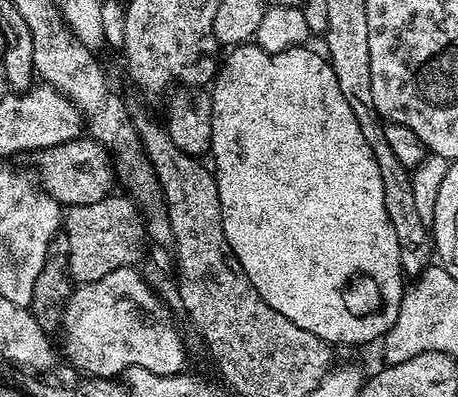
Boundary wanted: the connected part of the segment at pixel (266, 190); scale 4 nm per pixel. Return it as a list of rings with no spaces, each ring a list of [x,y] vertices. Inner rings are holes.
[[[254,42],[231,47],[230,57],[227,60],[225,57],[218,75],[212,81],[208,92],[212,108],[209,155],[214,156],[212,171],[220,190],[224,234],[228,238],[228,246],[232,246],[232,254],[236,254],[240,266],[244,266],[248,282],[256,286],[256,294],[260,294],[260,298],[264,298],[264,302],[268,302],[268,306],[272,306],[276,314],[284,314],[288,322],[296,322],[300,330],[316,334],[331,346],[366,344],[369,340],[378,342],[395,325],[406,289],[406,278],[400,266],[399,243],[391,219],[388,218],[387,207],[384,206],[380,168],[364,134],[360,134],[360,122],[356,122],[356,114],[352,114],[344,94],[340,94],[340,82],[336,82],[336,74],[329,59],[321,51],[313,52],[308,47],[294,47],[282,53],[268,53]]]

